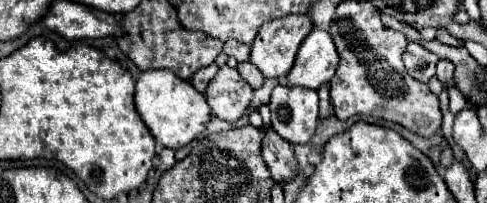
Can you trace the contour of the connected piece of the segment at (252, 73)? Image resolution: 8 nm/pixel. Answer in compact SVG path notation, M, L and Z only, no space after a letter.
M242 62L242 64L238 64L238 72L248 80L248 84L252 86L252 88L260 88L262 84L264 84L264 76L262 76L262 72L258 70L258 68L254 68L250 62Z

